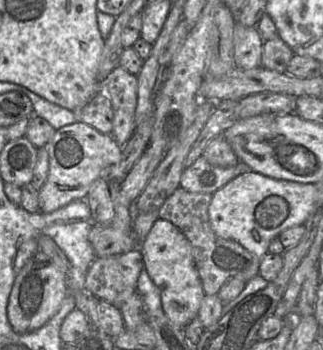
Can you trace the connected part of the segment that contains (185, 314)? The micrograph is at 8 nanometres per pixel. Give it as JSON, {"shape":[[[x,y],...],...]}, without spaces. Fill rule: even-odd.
{"shape":[[[157,219],[141,244],[141,253],[145,270],[161,291],[164,314],[173,323],[185,327],[196,318],[205,296],[188,239],[171,222]]]}

